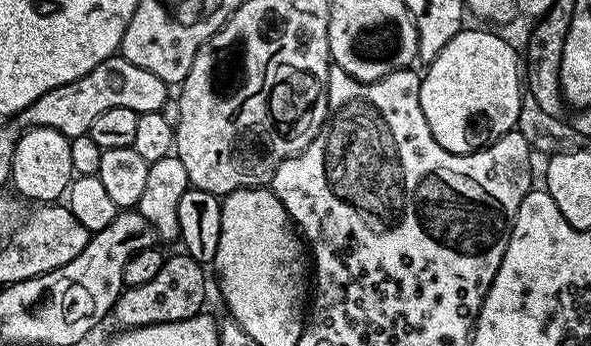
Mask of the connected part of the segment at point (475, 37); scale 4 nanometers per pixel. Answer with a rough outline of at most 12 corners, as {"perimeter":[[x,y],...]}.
{"perimeter":[[462,28],[428,63],[419,104],[452,154],[514,129],[519,54]]}

